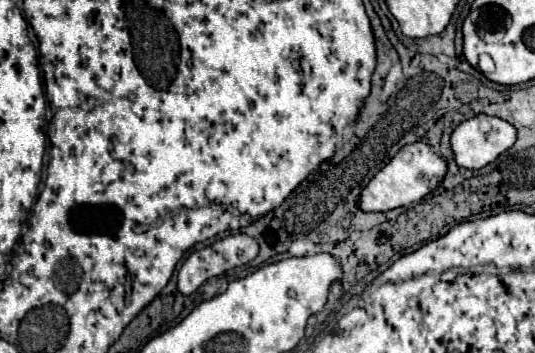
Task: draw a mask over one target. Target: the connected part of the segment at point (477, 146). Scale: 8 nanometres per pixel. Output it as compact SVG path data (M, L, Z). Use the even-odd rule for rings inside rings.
M478 114L452 132L452 150L462 168L478 170L494 162L516 142L516 128L496 116Z

